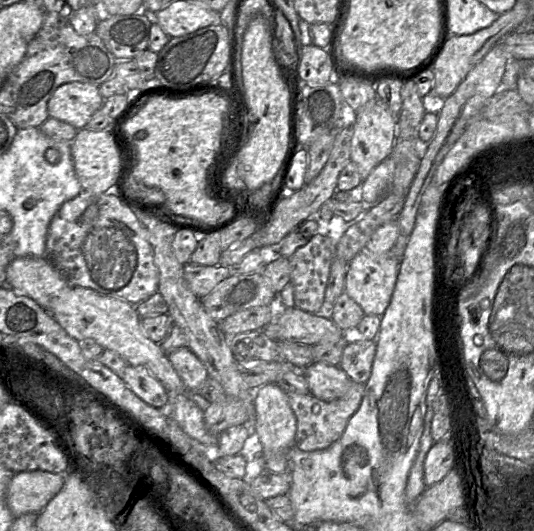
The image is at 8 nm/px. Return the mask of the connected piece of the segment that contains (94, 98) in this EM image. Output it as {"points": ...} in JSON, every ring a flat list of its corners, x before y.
{"points":[[71,82,59,86,50,97,49,117,66,122,77,130,84,129,92,116,103,106,99,86]]}

